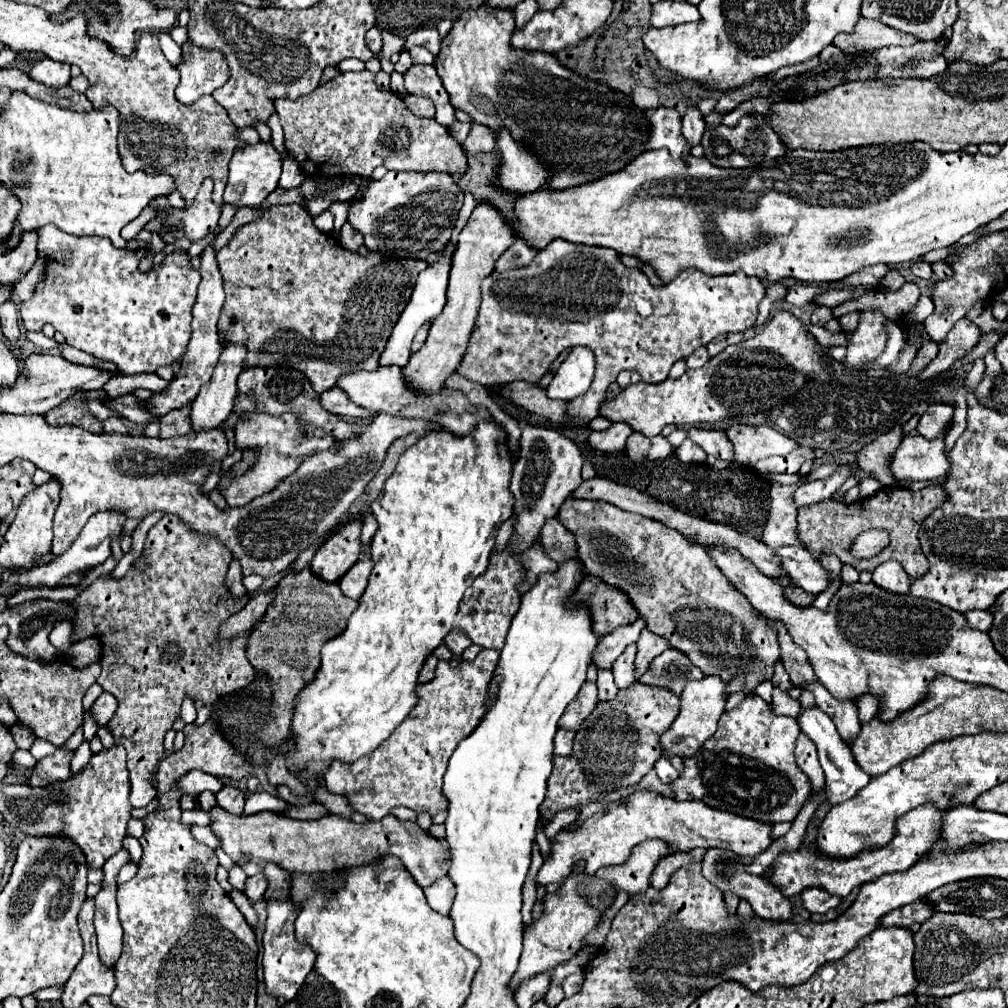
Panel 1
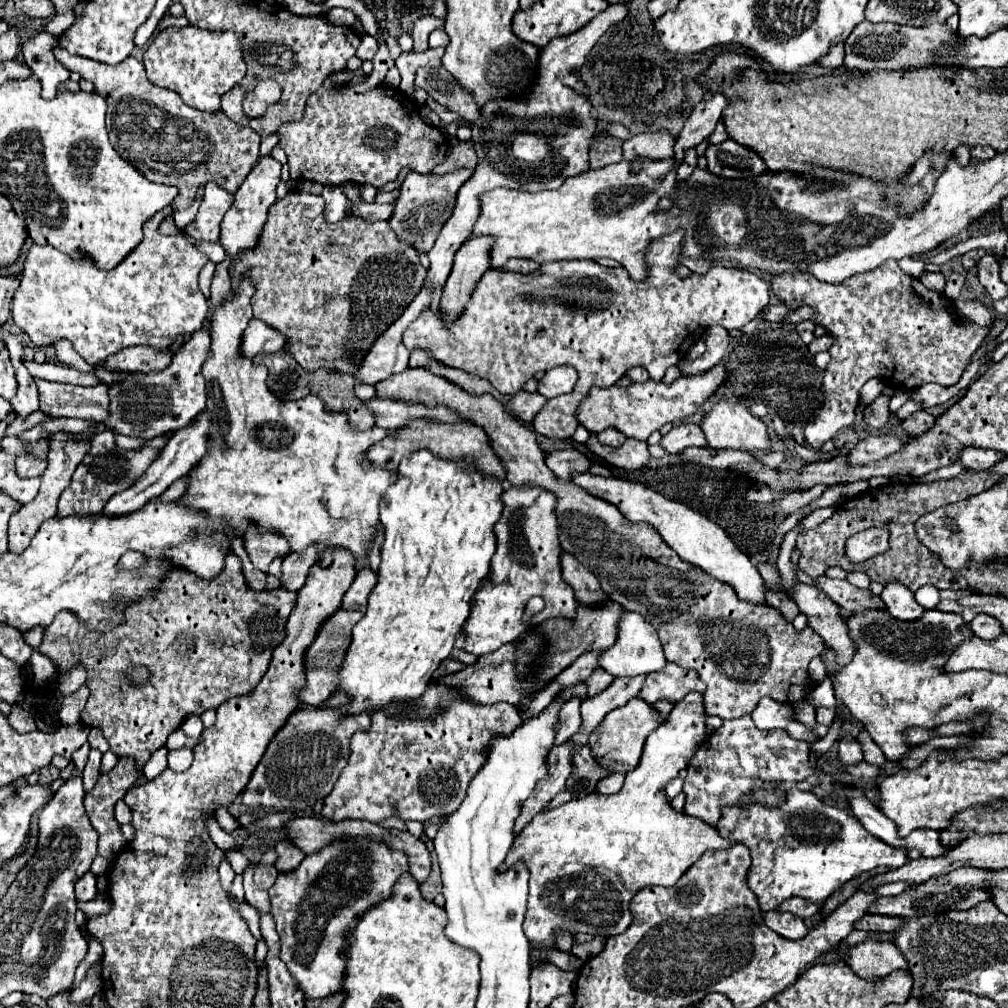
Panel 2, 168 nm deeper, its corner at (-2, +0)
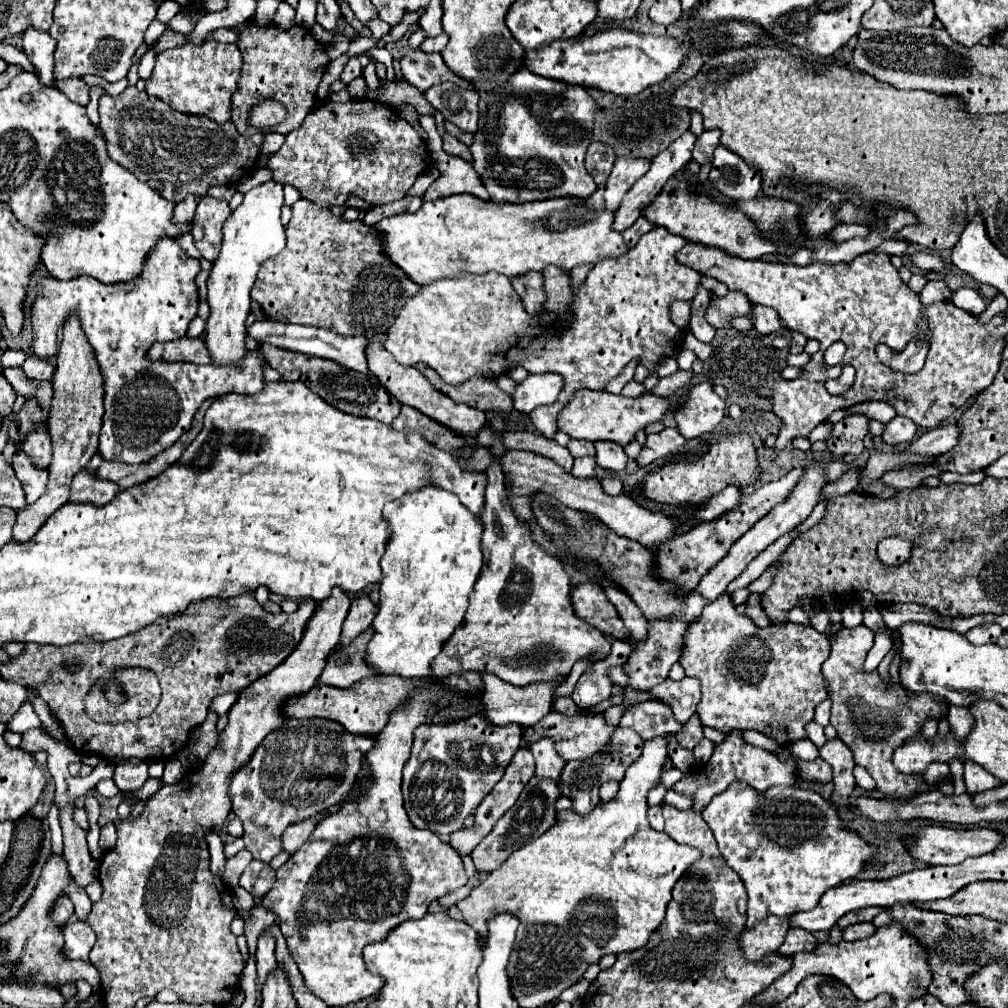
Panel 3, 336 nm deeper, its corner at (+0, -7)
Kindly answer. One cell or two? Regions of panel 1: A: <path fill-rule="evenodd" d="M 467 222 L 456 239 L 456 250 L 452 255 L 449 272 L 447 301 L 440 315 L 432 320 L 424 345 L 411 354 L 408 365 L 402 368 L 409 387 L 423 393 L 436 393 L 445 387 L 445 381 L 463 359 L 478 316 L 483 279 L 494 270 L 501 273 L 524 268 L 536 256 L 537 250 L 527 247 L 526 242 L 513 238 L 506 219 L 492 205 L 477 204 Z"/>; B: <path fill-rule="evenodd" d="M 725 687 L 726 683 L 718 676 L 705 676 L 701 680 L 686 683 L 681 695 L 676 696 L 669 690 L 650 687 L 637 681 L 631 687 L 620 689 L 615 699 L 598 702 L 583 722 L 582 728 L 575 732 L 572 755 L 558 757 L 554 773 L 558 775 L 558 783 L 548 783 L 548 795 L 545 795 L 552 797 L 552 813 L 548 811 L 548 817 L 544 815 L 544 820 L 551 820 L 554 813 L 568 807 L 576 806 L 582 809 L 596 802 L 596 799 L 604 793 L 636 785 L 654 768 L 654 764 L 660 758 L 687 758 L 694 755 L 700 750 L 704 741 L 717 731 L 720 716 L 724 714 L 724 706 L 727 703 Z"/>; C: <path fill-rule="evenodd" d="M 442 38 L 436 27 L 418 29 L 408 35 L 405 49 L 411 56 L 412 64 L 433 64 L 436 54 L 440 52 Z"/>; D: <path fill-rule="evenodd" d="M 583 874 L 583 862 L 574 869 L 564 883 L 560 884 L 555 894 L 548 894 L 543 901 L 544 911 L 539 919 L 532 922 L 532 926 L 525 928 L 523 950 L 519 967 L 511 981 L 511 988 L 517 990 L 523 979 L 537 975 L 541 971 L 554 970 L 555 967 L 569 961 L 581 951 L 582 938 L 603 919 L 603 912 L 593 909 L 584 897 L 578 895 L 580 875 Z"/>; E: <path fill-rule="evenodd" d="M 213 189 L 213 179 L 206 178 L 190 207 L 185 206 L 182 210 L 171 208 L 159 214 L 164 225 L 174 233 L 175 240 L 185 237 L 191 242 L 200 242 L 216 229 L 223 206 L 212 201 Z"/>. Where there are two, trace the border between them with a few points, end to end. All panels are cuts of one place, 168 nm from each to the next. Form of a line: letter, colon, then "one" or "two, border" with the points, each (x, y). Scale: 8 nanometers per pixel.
A: two, border (517, 240), (496, 259), (494, 263), (495, 269)
B: two, border (679, 696), (677, 714), (658, 737), (663, 757)
C: two, border (406, 49), (414, 44), (418, 44), (424, 46), (434, 56)
D: one
E: one

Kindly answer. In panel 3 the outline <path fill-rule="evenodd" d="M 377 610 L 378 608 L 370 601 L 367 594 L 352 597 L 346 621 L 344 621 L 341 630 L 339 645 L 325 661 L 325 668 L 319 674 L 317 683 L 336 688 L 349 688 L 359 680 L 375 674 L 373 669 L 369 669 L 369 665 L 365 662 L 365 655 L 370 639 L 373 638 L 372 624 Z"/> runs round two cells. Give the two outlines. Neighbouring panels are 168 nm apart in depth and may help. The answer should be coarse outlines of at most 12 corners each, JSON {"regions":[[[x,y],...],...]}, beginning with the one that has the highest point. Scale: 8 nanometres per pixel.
{"regions":[[[367,594],[352,597],[338,646],[372,627],[378,608]],[[367,628],[336,647],[317,683],[349,688],[373,676],[365,662],[373,638]]]}

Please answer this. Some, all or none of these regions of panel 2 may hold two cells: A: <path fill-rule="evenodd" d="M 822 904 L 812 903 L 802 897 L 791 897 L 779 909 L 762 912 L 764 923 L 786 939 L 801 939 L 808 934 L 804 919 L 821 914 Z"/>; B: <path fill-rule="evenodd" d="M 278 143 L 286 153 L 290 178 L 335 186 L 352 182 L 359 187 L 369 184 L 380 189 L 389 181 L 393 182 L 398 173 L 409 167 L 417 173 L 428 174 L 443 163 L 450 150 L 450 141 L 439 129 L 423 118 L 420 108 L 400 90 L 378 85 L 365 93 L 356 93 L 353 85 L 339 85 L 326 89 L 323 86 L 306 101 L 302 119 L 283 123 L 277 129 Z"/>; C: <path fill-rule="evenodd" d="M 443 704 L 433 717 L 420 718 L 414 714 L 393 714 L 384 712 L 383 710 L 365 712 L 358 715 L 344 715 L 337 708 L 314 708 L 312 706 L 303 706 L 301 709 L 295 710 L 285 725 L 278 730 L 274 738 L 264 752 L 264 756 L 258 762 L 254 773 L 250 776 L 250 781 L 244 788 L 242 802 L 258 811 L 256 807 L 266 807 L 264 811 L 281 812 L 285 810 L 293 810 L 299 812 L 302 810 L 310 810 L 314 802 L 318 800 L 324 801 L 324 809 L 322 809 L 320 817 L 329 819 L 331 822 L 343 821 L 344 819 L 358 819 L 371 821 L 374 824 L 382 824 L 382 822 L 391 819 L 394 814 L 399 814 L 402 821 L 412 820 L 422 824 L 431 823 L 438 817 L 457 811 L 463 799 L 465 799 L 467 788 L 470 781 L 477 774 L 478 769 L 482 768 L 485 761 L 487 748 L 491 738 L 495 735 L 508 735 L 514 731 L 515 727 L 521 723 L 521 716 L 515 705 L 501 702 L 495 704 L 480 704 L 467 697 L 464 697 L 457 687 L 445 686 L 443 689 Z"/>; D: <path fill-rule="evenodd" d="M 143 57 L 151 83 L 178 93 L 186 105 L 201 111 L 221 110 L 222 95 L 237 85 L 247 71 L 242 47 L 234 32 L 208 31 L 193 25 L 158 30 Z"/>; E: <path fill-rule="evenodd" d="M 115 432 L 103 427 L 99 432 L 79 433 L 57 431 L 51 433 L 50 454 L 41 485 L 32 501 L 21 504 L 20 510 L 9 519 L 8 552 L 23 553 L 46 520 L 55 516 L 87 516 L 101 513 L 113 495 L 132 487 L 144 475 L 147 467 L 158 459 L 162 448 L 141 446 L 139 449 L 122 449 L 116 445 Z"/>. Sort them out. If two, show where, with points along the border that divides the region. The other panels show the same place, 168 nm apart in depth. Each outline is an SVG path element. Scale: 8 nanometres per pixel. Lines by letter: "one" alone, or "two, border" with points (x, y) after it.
A: two, border (778, 909), (793, 913), (803, 920)
B: one
C: two, border (370, 713), (369, 727), (366, 730), (360, 729), (349, 740), (345, 764), (323, 800)
D: one
E: two, border (93, 435), (88, 439), (88, 449), (77, 464), (69, 484), (59, 496), (57, 515)

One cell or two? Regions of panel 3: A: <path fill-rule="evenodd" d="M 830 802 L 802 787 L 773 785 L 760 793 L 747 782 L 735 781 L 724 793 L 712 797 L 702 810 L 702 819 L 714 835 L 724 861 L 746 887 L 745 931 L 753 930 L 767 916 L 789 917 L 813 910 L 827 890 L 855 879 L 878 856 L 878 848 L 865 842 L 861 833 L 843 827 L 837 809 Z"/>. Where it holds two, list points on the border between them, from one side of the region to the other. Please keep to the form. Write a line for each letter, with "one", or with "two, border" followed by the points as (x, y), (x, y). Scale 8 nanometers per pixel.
A: one

